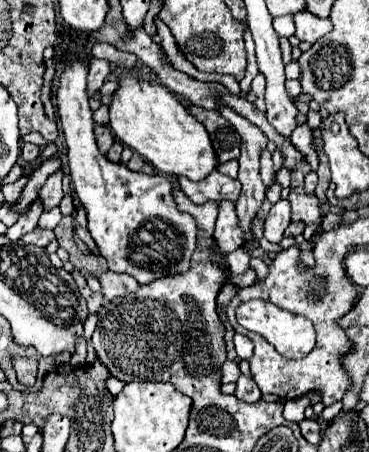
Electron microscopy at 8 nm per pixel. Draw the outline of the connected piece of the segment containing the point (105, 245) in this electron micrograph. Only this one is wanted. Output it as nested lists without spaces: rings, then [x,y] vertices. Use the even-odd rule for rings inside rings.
[[[76,61],[72,65],[66,65],[58,79],[58,93],[56,93],[56,107],[60,125],[66,137],[68,145],[68,163],[70,163],[70,177],[74,191],[82,203],[82,207],[88,213],[88,231],[92,239],[98,245],[100,255],[108,261],[110,271],[114,273],[128,273],[134,279],[138,279],[142,285],[152,283],[156,279],[162,279],[166,275],[186,273],[190,269],[192,253],[196,251],[198,239],[196,239],[196,223],[194,217],[188,213],[178,211],[176,201],[172,197],[172,181],[162,175],[146,175],[128,171],[124,163],[112,163],[102,155],[96,147],[94,139],[94,119],[92,109],[88,105],[88,93],[86,93],[86,65],[82,61]]]

